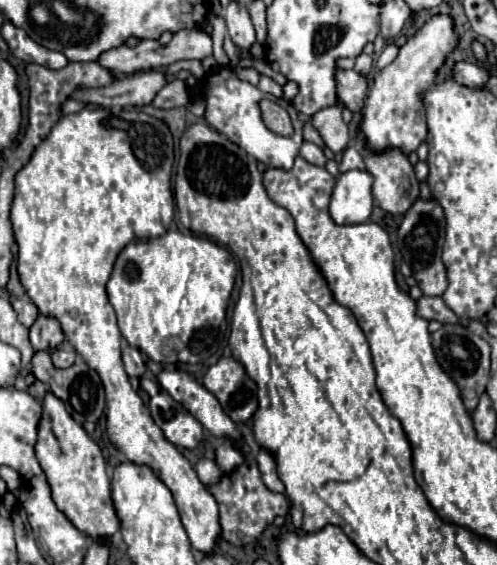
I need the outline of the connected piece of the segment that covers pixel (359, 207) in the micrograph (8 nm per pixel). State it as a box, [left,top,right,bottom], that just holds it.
[330,171,372,225]

